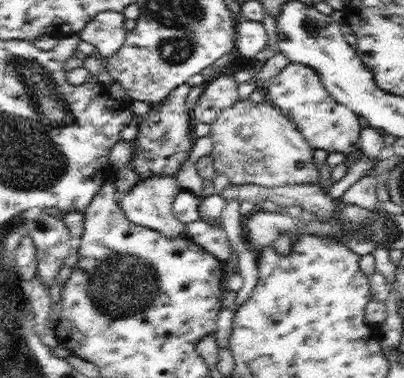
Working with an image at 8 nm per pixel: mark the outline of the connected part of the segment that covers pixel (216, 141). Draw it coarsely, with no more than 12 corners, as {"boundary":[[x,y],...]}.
{"boundary":[[272,103],[210,123],[230,183],[316,185],[312,147]]}

